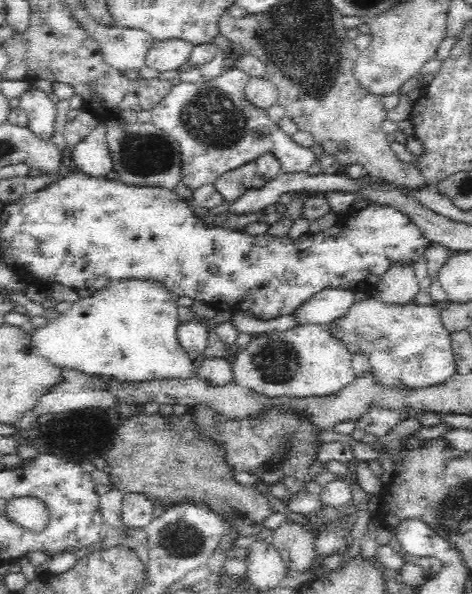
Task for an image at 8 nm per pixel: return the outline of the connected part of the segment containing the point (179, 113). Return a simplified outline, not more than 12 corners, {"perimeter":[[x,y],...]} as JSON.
{"perimeter":[[247,72],[182,82],[151,111],[192,190],[273,155],[306,172],[310,147],[247,102]]}

